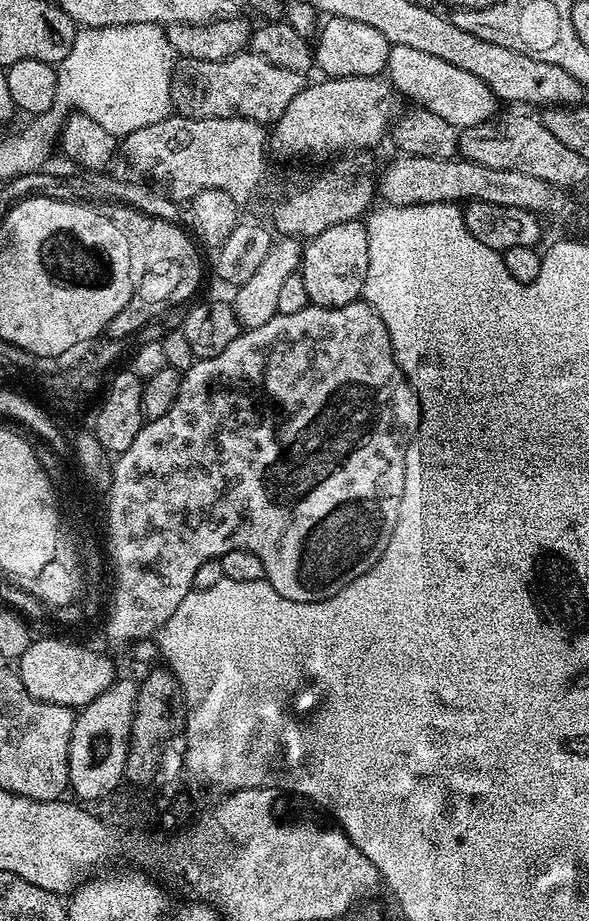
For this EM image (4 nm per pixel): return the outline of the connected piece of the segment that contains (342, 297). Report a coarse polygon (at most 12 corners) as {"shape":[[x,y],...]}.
{"shape":[[363,219],[326,226],[302,248],[309,305],[361,299],[370,238]]}

